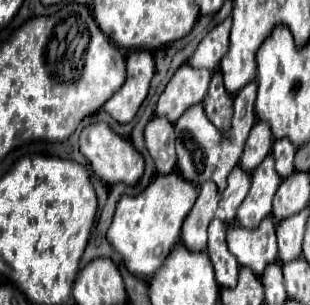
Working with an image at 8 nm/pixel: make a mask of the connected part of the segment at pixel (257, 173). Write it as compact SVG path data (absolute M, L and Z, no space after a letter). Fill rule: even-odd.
M268 155L250 175L252 187L248 197L238 209L236 223L246 229L256 229L264 217L270 217L272 213L272 197L278 191L282 177L276 173L274 157Z

